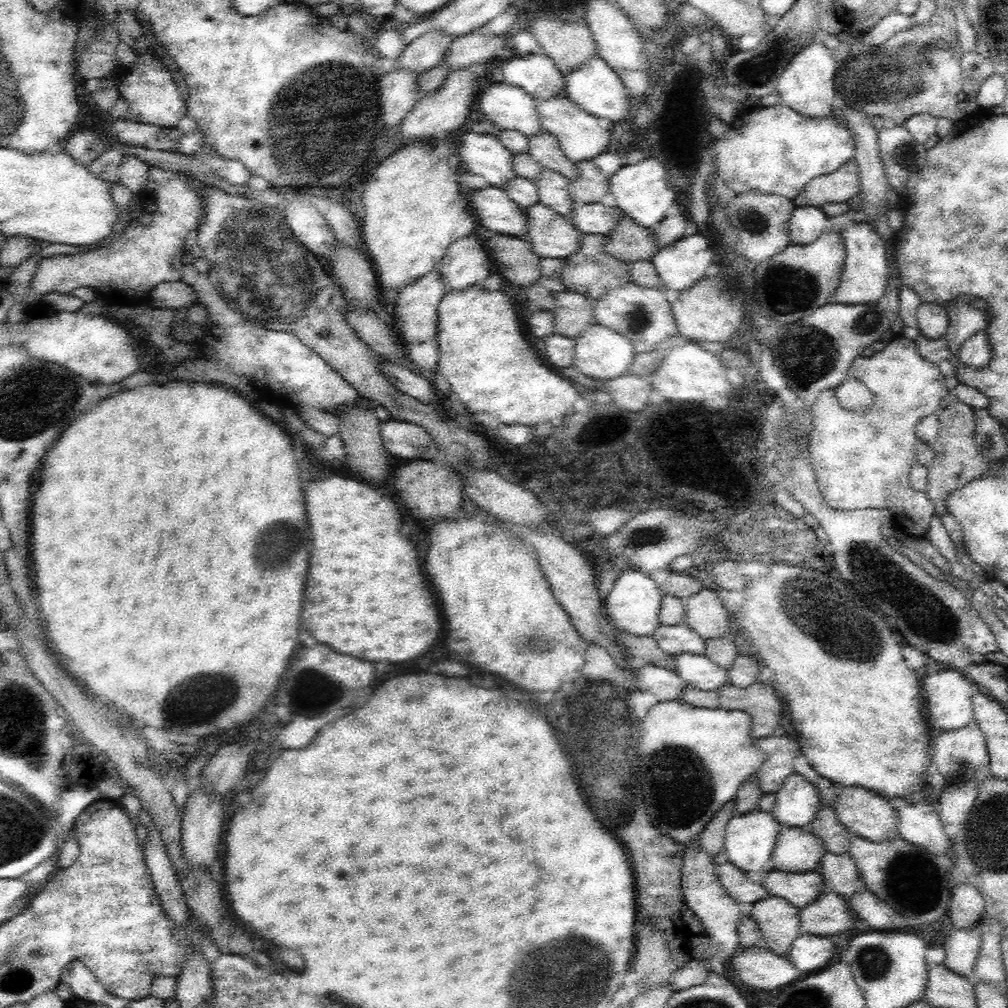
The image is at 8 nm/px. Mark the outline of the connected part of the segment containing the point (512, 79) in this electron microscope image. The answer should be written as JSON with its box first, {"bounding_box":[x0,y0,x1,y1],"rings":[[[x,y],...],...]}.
{"bounding_box":[502,54,566,102],"rings":[[[528,54],[528,56],[514,56],[502,64],[504,84],[516,86],[532,94],[538,102],[554,100],[554,98],[566,98],[566,76],[558,70],[556,62],[544,54]]]}

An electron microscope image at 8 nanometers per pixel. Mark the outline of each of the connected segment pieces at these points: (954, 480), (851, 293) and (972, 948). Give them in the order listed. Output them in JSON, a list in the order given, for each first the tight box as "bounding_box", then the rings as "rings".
[{"bounding_box":[916,398,998,516],"rings":[[[956,398],[952,400],[950,406],[942,408],[942,412],[924,416],[916,426],[918,440],[932,446],[932,450],[934,450],[934,462],[928,468],[928,486],[924,492],[930,496],[930,500],[934,502],[936,514],[940,514],[940,516],[944,516],[948,512],[948,506],[946,506],[948,496],[954,490],[960,490],[968,482],[974,482],[976,478],[990,474],[998,466],[998,462],[990,462],[990,460],[984,460],[984,456],[980,456],[974,434],[976,434],[974,408]]]},{"bounding_box":[830,222,892,306],"rings":[[[866,222],[860,224],[850,224],[844,230],[844,246],[846,246],[846,262],[844,262],[844,272],[838,290],[830,298],[832,304],[846,304],[846,306],[870,306],[878,302],[890,284],[892,276],[892,266],[888,262],[886,246],[882,242],[882,236],[878,230]]]},{"bounding_box":[944,926,982,978],"rings":[[[980,926],[972,930],[954,930],[944,942],[944,950],[946,950],[944,964],[956,974],[972,978],[974,966],[980,956],[980,948],[982,948]]]}]

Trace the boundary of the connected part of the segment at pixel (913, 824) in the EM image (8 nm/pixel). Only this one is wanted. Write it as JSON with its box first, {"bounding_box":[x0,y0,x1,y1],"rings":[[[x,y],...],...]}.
{"bounding_box":[898,798,952,854],"rings":[[[918,798],[916,802],[908,802],[908,806],[898,810],[898,836],[914,846],[924,846],[926,850],[934,852],[934,854],[952,854],[952,840],[946,836],[944,832],[944,824],[940,818],[940,804],[932,802],[932,804],[920,804]]]}

